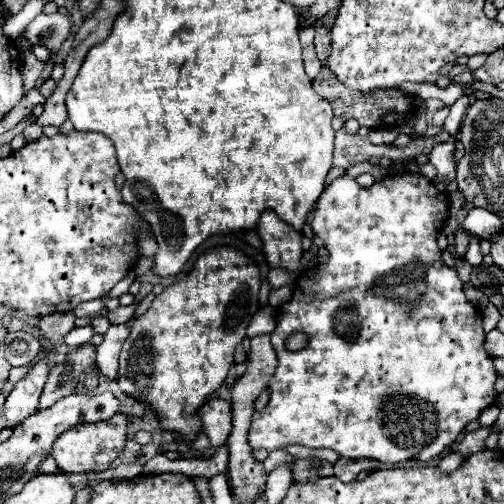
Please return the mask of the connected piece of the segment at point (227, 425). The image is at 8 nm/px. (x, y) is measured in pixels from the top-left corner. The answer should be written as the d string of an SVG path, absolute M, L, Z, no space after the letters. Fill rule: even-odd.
M214 397L204 403L198 415L204 423L204 433L212 441L212 447L216 449L224 445L232 431L232 405L220 397Z

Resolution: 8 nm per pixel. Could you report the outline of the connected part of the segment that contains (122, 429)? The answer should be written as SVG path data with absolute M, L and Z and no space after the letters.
M116 415L116 417L112 417L112 421L82 423L82 425L76 425L74 429L64 431L56 439L56 445L52 447L52 457L56 459L60 471L66 471L66 473L106 471L110 467L110 463L120 455L120 451L126 443L126 433L128 433L126 415Z

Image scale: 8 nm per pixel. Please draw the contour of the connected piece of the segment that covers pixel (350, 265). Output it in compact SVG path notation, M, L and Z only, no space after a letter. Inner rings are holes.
M406 171L390 173L368 189L360 187L356 179L344 175L334 179L324 189L324 193L316 203L310 227L314 235L324 241L324 247L330 253L328 263L322 263L310 269L308 273L304 273L304 277L300 277L296 283L292 299L280 307L278 325L272 333L272 347L278 355L278 367L270 379L270 391L272 391L270 401L262 411L254 413L250 425L248 441L254 449L274 451L274 449L284 449L290 443L296 443L310 449L334 449L348 459L376 459L384 463L400 463L408 459L430 461L438 457L444 449L448 449L470 421L476 421L486 407L496 403L494 383L498 379L498 373L494 369L490 353L484 347L486 333L482 329L482 313L476 309L476 305L472 305L466 299L464 285L458 279L456 269L444 265L442 251L436 241L446 219L448 219L448 193L440 191L430 179L426 179L420 173L406 173ZM298 331L308 335L308 345L302 351L292 353L284 347L284 341L288 335Z

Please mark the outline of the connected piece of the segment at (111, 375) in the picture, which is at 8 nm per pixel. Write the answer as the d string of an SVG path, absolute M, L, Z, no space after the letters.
M112 325L104 335L102 343L96 347L96 367L106 379L116 379L118 355L128 333L130 329L126 325Z

